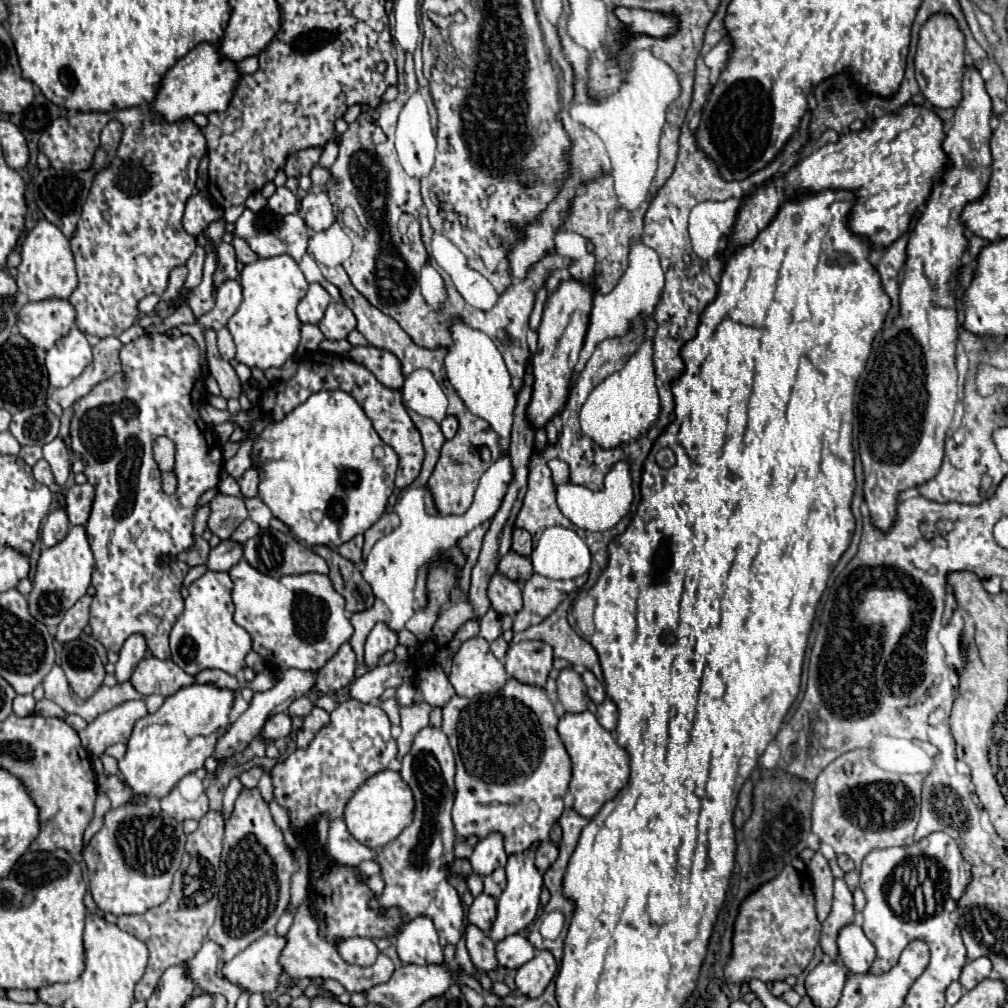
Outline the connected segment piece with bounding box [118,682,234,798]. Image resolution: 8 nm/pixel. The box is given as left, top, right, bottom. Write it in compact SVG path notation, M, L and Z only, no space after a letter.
M194 682L168 696L154 714L140 718L134 726L128 752L118 762L126 784L146 798L164 798L182 776L202 768L204 760L214 754L218 734L224 734L228 726L232 704L234 692L216 684Z

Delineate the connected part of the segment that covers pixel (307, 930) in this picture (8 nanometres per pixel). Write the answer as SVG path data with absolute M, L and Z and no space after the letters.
M308 900L294 914L294 922L292 922L292 926L290 926L288 934L286 934L284 952L280 952L280 966L293 979L326 977L338 980L338 982L342 982L342 986L348 992L366 992L376 984L388 982L392 972L394 972L394 962L386 954L380 954L376 964L366 966L366 968L360 968L356 964L348 964L346 960L342 960L340 954L336 952L336 948L332 944L328 944L318 934L318 922L314 918L314 910L312 910Z

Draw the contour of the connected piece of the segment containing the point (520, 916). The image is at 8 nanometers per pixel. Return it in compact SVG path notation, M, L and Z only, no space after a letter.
M524 850L520 854L508 856L506 878L508 878L508 886L502 892L502 896L498 898L498 916L494 920L494 926L490 928L490 938L496 942L510 936L510 934L524 930L536 918L538 906L540 906L540 892L542 892L544 882L542 882L542 872L534 864L534 850Z

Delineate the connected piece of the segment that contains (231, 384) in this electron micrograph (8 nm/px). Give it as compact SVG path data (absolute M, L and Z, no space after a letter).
M208 328L204 338L206 338L206 352L208 352L208 368L210 368L210 374L218 382L222 396L226 400L238 398L242 394L242 384L240 384L234 368L220 358L218 348L216 348L216 332L212 328Z

